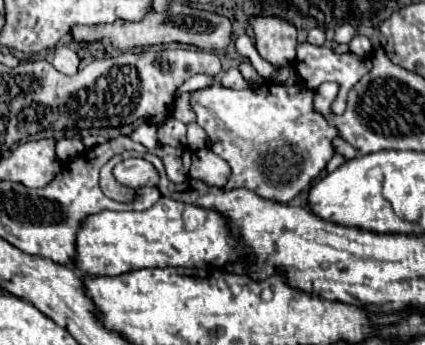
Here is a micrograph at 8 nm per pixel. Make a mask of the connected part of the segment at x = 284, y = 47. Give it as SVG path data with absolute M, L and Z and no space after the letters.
M250 17L256 35L256 49L262 59L274 65L290 65L296 57L298 29L282 17Z

